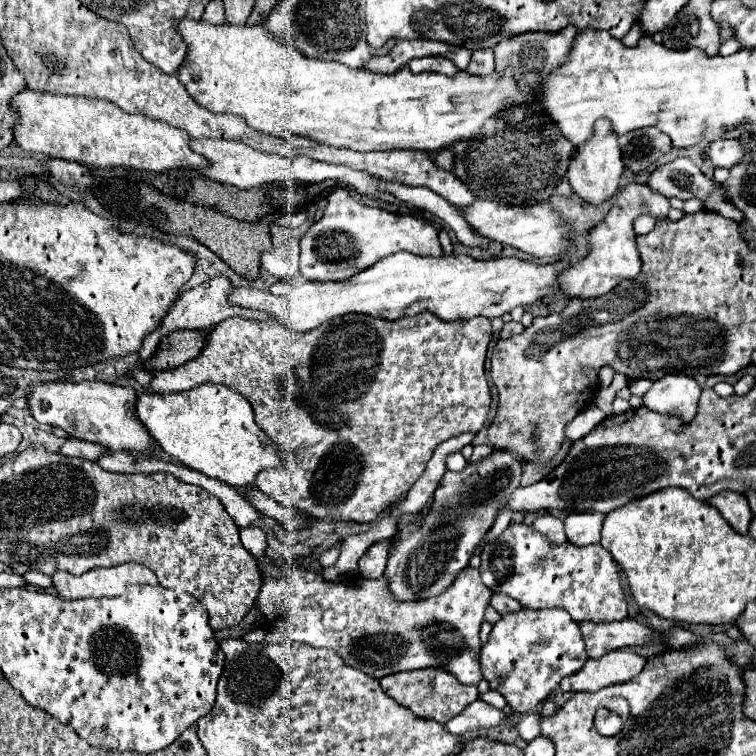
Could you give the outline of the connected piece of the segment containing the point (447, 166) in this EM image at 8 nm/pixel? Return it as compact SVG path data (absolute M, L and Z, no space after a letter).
M449 149L442 150L435 155L434 162L438 168L451 171L455 162L454 153Z

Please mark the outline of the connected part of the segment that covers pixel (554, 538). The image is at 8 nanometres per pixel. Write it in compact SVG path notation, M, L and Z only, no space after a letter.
M543 514L543 516L539 516L539 518L533 522L533 526L535 526L543 536L547 536L553 544L555 544L555 542L561 544L561 542L567 540L565 530L563 530L563 520L559 520L557 516Z

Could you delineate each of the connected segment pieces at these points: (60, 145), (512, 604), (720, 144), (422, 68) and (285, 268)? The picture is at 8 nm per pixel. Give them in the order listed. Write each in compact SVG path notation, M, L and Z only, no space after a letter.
M23 90L13 98L13 106L21 116L15 126L15 142L27 152L95 168L125 166L145 172L163 172L181 166L195 170L209 168L209 160L191 150L187 132L143 114L127 114L113 102Z
M493 596L491 598L491 606L499 612L499 614L509 614L509 612L515 612L519 610L521 606L517 604L517 600L509 598L509 596Z
M739 138L715 140L709 146L709 158L715 166L731 170L745 158L745 144Z
M445 56L413 58L407 66L411 68L411 72L445 72L445 74L457 72L457 66L449 58L445 58Z
M299 238L287 240L287 244L275 246L271 252L261 252L261 268L275 278L289 278L297 274L299 262Z

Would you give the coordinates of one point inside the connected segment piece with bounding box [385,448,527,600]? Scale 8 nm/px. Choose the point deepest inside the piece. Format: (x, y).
(424, 556)

